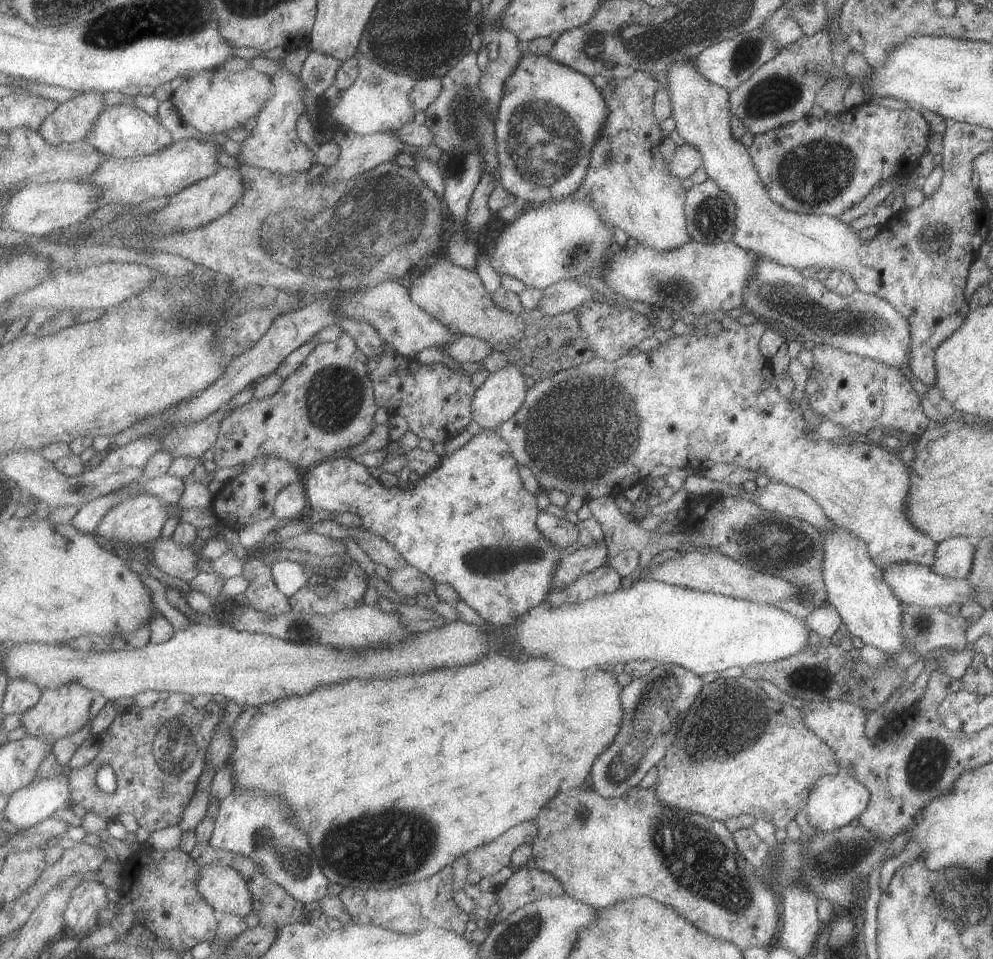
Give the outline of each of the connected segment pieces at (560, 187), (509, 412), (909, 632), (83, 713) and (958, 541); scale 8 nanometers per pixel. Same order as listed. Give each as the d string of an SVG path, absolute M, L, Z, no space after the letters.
M526 53L525 60L507 85L507 96L498 114L497 138L503 187L528 206L575 195L584 185L592 150L610 112L604 95L587 75L554 61L550 55Z
M512 364L498 373L492 373L488 380L478 388L473 407L475 408L475 421L484 430L497 431L512 418L515 418L520 410L523 410L531 392L527 377L518 365Z
M902 603L903 636L923 658L934 649L951 648L963 651L971 623L960 616L951 616L937 607L920 607Z
M71 681L64 684L62 687L49 687L43 690L42 701L31 710L28 710L22 716L22 726L27 728L30 735L45 735L51 738L55 744L59 739L74 735L83 727L86 727L93 720L92 708L95 706L96 698L99 697L100 692L87 688L79 681Z
M951 537L937 544L934 573L952 579L967 578L976 553L976 543L967 537Z

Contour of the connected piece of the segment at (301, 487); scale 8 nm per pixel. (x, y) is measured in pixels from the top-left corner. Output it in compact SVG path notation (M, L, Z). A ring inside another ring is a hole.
M305 480L294 482L278 496L275 514L280 519L296 522L308 508L308 502L311 502L311 498Z

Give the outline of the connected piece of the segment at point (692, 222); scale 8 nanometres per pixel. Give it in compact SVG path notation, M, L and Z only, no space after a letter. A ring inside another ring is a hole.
M711 179L702 184L694 184L686 192L685 220L691 241L712 245L733 241L735 234L736 208L732 198L728 197Z

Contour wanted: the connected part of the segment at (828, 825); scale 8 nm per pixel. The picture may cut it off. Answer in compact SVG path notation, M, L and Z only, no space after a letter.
M848 771L822 776L812 788L805 807L808 821L818 832L830 833L842 829L867 810L870 796L868 788Z

